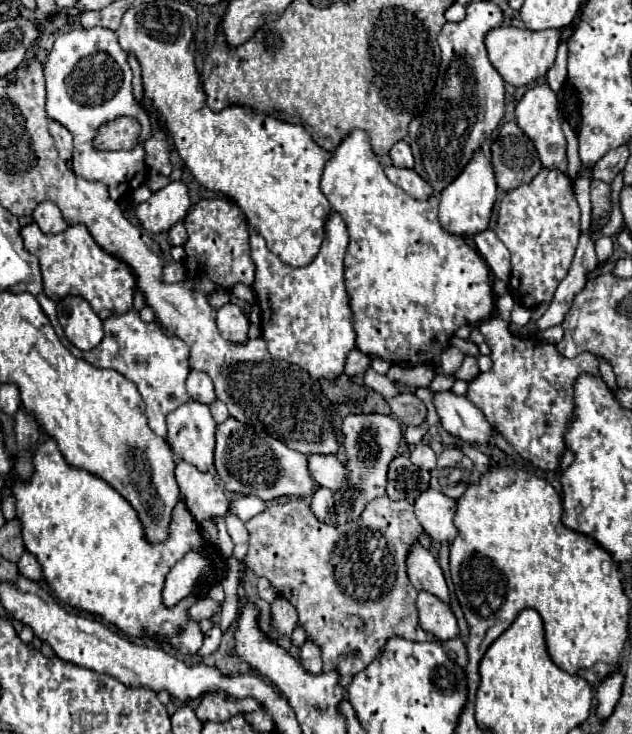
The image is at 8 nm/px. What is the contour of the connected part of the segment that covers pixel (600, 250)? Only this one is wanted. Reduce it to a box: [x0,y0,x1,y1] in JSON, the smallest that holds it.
[595,238,613,262]

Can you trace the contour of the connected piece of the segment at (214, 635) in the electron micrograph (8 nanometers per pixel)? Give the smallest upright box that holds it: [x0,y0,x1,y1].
[199,614,221,658]

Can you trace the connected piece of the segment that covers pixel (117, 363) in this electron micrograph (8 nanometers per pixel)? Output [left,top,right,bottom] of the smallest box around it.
[93,310,191,438]

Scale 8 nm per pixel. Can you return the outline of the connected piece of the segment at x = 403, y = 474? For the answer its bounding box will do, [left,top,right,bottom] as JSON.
[387,456,429,502]

